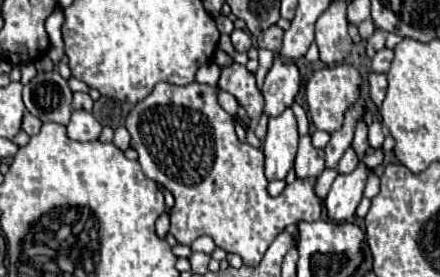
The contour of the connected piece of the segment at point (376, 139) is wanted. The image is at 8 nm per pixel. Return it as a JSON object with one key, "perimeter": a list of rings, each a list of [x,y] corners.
{"perimeter":[[[374,120],[370,124],[370,146],[372,148],[382,148],[382,142],[384,142],[384,134],[382,134],[382,126],[378,120]]]}

